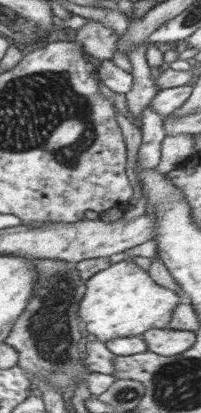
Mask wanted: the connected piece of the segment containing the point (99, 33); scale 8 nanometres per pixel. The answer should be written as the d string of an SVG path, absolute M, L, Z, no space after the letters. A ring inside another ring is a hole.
M89 20L77 30L76 41L83 45L85 54L96 63L112 60L118 40L115 30L103 26L101 21Z

